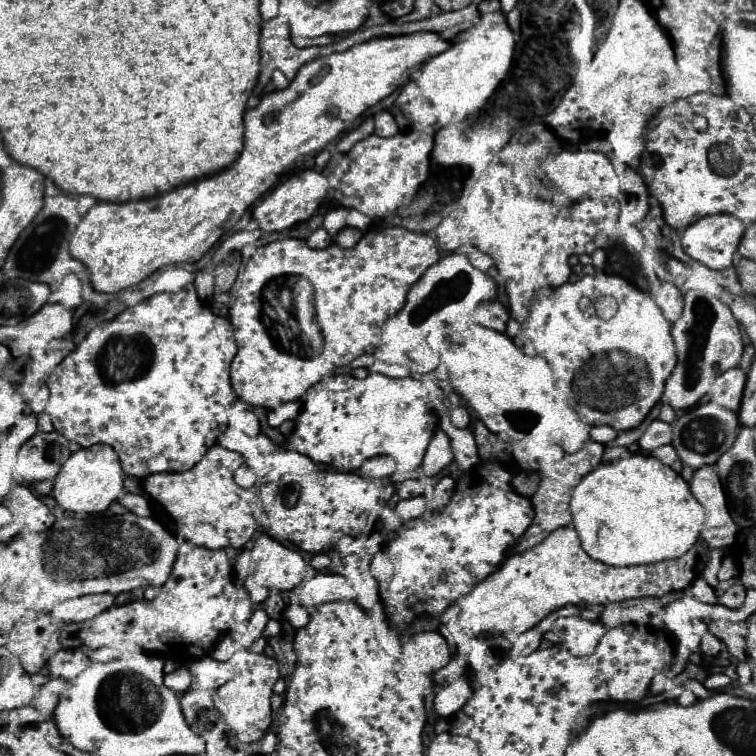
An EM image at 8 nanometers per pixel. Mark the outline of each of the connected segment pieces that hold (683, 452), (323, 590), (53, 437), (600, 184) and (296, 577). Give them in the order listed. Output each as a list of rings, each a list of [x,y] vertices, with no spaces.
[[[703,402],[687,412],[681,414],[681,418],[673,426],[673,446],[679,454],[679,458],[691,466],[699,468],[703,464],[715,464],[717,458],[731,448],[731,444],[737,438],[737,432],[741,428],[737,412],[723,408],[715,402]]]
[[[317,574],[305,580],[299,590],[299,604],[307,610],[329,600],[357,600],[353,586],[339,574]]]
[[[35,432],[17,452],[15,478],[25,482],[53,480],[69,456],[69,440],[59,432]]]
[[[563,150],[555,156],[549,156],[543,164],[543,172],[553,184],[555,190],[565,192],[571,200],[581,198],[597,198],[597,196],[619,196],[621,194],[621,180],[611,164],[611,160],[603,152],[589,152],[589,150]]]
[[[261,534],[251,548],[251,558],[255,564],[255,582],[265,588],[291,592],[305,578],[307,562],[297,550],[285,548],[275,538]]]

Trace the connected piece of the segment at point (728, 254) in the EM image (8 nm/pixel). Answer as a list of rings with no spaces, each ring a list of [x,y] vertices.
[[[709,214],[683,230],[681,244],[693,260],[721,270],[731,264],[745,228],[747,226],[731,214]]]

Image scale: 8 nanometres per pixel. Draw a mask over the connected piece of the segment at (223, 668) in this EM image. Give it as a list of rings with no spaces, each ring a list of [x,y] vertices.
[[[203,656],[191,664],[193,686],[195,688],[219,688],[235,676],[235,668],[229,668],[229,662],[217,662],[209,656]]]

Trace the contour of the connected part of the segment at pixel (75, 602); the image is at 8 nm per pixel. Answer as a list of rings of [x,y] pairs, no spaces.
[[[87,594],[87,596],[79,596],[67,602],[61,602],[53,608],[53,618],[57,622],[87,622],[91,618],[95,618],[97,614],[109,610],[115,604],[115,596],[113,594]]]

